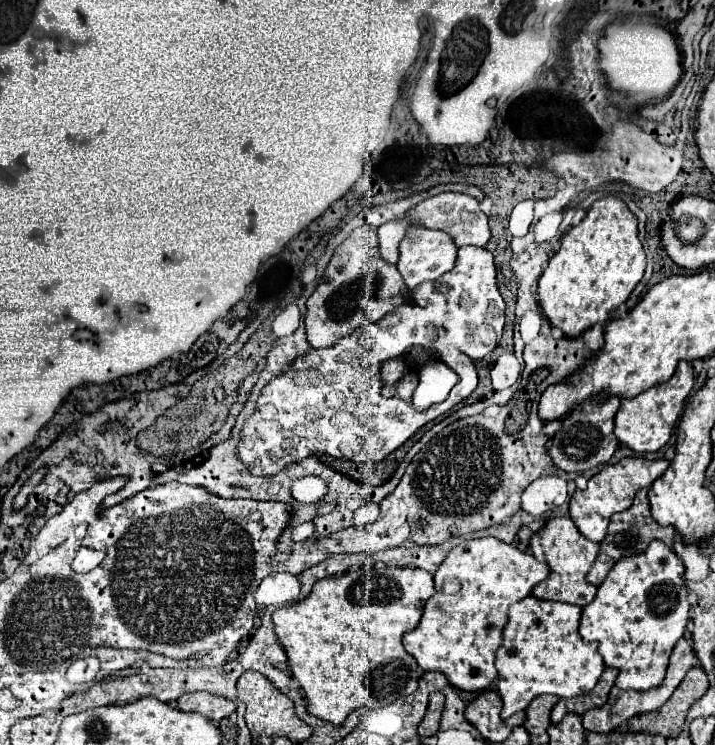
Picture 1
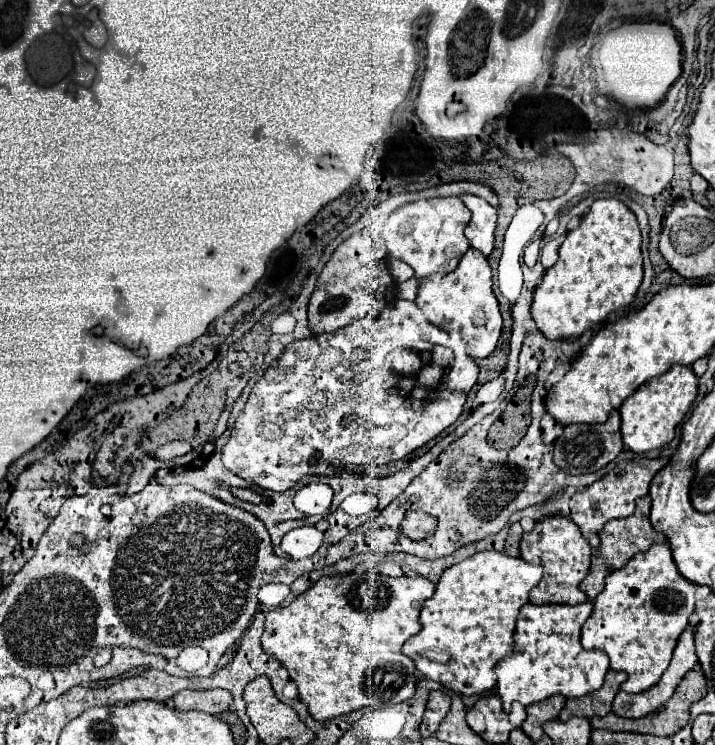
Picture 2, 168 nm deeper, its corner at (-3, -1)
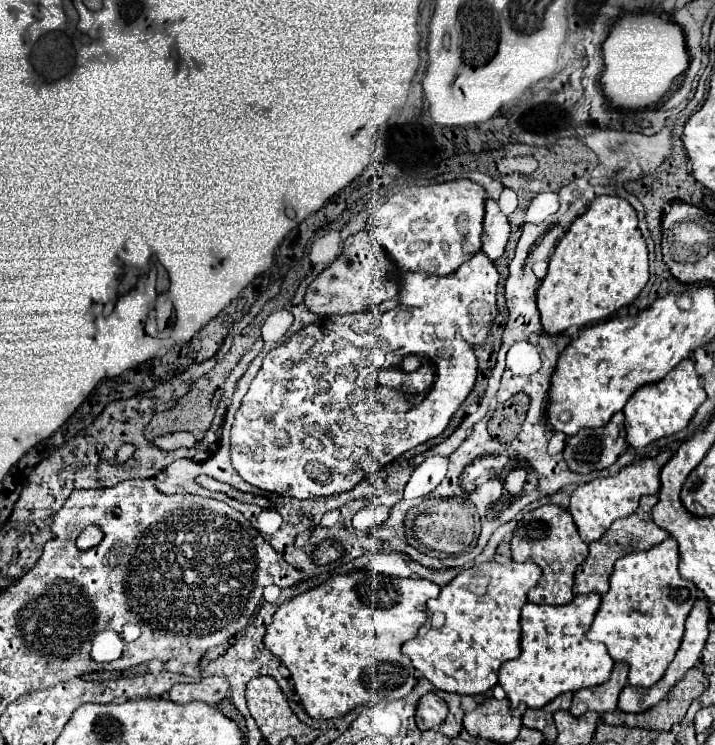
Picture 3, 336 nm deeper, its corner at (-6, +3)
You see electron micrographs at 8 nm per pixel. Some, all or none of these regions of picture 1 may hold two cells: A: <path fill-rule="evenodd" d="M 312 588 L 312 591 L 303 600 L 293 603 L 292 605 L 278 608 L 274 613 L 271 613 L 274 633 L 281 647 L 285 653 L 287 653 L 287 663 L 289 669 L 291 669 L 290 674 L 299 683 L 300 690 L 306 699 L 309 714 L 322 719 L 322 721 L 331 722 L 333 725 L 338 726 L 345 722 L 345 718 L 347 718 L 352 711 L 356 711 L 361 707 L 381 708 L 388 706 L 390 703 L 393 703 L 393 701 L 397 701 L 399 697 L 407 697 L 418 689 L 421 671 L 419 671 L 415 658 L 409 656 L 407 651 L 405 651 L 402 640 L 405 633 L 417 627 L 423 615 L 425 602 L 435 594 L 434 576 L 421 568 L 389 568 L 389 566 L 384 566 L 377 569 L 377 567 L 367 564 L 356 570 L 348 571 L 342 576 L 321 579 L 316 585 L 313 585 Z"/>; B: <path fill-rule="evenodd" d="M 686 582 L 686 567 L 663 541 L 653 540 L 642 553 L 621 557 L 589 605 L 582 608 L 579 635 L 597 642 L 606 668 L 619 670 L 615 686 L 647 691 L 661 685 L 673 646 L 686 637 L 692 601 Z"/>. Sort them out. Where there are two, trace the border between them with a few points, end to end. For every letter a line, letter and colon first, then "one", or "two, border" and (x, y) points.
A: one
B: one

